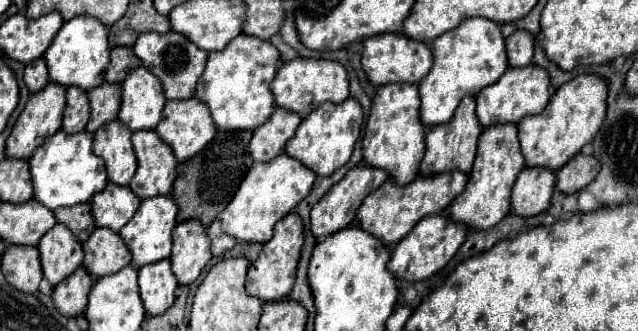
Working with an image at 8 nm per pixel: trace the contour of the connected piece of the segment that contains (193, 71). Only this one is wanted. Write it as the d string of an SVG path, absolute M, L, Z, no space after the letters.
M149 32L149 34L141 34L137 38L133 52L143 60L143 66L147 66L147 70L151 70L163 82L167 100L181 100L181 98L195 96L197 82L207 64L207 52L197 48L191 40L185 40L185 36L181 36L177 32L169 32L163 36Z

